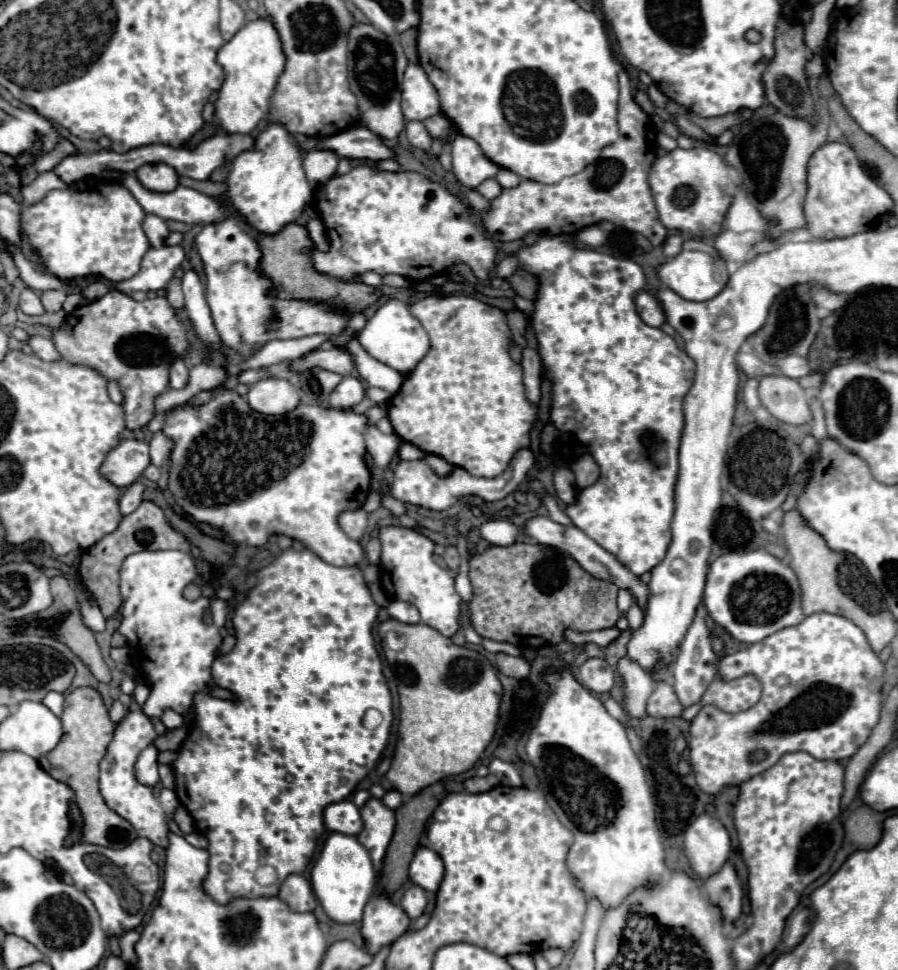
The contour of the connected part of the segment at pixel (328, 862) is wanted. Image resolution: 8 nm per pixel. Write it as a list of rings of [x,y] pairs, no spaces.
[[[332,833],[312,867],[312,889],[324,907],[326,915],[338,923],[360,923],[364,907],[376,887],[376,871],[372,867],[368,851],[356,837],[344,833]]]

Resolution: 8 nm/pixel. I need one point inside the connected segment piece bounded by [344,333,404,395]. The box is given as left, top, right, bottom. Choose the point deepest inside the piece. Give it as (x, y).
(375, 373)

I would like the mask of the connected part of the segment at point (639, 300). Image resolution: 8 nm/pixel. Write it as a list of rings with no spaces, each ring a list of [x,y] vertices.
[[[640,291],[636,295],[636,311],[638,311],[640,319],[652,327],[660,327],[666,321],[664,311],[652,291]]]

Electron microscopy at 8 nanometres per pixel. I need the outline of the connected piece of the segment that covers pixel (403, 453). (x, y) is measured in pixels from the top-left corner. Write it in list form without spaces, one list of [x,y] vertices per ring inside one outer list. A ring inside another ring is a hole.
[[[403,442],[398,450],[398,455],[401,460],[411,461],[421,459],[425,453],[408,442]]]

